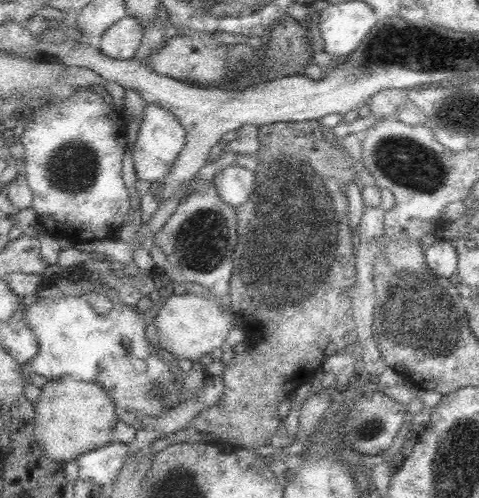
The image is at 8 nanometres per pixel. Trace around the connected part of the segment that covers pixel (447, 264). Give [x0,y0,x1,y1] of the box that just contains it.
[424,238,457,279]

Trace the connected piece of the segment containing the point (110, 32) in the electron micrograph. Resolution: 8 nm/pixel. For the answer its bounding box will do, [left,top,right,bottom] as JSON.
[95,14,144,60]

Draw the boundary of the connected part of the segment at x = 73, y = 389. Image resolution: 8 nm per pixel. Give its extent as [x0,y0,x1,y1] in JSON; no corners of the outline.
[33,376,120,462]

